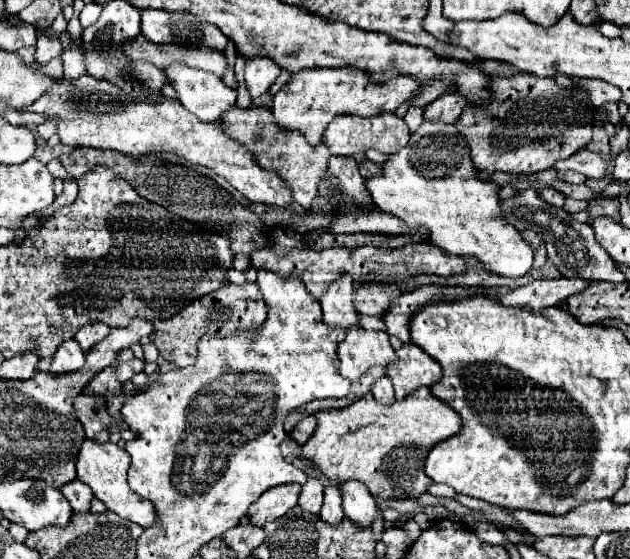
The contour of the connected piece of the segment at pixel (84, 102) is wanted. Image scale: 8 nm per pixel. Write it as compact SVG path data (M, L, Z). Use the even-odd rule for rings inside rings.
M81 75L73 81L59 79L25 111L57 119L57 135L61 137L63 145L111 149L129 157L161 151L175 153L195 165L213 169L219 177L227 179L235 189L239 189L249 201L279 207L291 203L291 193L285 185L281 185L279 175L257 167L241 143L233 143L233 139L221 135L219 123L201 123L179 101L163 97L163 101L157 105L145 103L145 99L129 99L129 95L125 95L125 91L119 87L97 81L89 75Z

